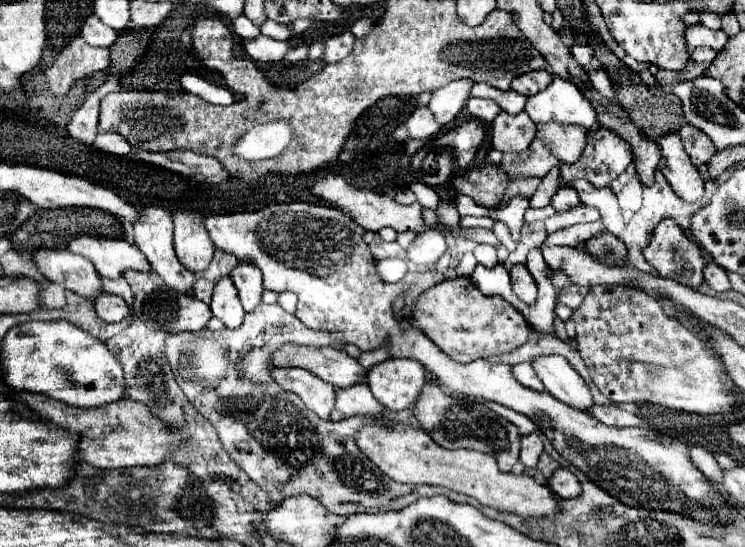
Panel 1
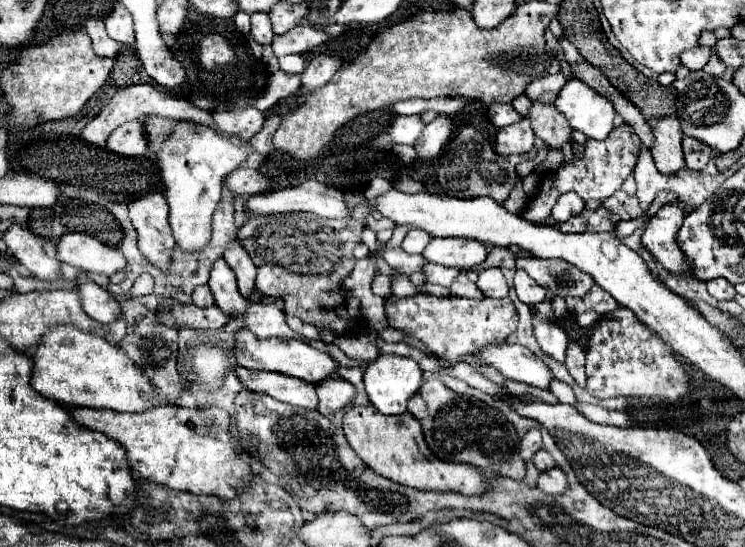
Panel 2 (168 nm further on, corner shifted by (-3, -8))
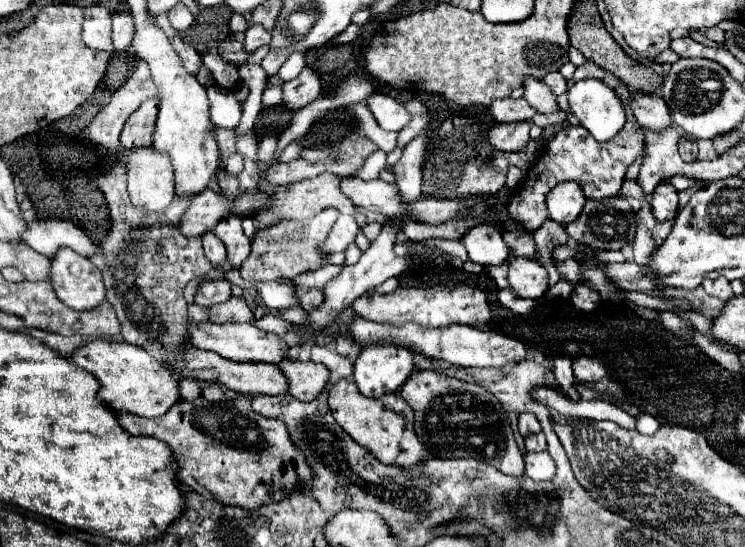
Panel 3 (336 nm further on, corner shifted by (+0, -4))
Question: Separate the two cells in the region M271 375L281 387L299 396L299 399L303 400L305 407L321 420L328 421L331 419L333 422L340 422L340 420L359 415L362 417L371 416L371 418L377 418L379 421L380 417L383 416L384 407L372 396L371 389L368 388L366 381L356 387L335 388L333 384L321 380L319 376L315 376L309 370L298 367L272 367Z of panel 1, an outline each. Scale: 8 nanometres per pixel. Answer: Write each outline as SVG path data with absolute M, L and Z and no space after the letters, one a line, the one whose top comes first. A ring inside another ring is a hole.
M272 367L271 375L281 387L299 396L305 407L319 419L326 421L330 419L336 403L336 388L333 384L321 380L319 376L305 368Z
M363 381L356 387L336 388L335 411L331 413L330 419L333 422L340 422L359 415L371 416L379 421L383 416L383 408L383 405L372 396L366 381Z

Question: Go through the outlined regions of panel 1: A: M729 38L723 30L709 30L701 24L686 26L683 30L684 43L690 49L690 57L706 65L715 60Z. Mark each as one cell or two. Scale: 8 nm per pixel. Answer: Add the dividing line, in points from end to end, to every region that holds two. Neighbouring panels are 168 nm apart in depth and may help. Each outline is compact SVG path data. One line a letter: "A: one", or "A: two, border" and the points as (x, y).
A: two, border (690, 49), (698, 46), (708, 46), (717, 53)

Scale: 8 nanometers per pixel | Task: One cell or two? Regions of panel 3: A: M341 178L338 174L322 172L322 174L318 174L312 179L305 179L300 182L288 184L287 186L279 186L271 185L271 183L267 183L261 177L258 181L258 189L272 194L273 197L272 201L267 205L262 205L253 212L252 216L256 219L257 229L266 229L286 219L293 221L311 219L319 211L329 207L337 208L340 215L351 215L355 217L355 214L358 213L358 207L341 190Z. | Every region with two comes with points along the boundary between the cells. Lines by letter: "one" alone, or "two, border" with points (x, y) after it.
A: one

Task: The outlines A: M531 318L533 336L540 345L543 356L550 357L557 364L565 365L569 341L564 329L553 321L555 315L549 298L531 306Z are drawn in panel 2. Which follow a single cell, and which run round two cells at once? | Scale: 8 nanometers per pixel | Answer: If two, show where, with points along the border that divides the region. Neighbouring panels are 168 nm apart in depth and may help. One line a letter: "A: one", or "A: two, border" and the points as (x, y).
A: one

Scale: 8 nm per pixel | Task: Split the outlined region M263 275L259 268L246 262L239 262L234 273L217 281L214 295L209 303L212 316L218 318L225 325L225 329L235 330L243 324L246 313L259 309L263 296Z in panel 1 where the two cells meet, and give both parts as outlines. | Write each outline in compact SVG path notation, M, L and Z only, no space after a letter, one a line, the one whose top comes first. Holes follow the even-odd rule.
M240 261L230 278L232 278L245 313L259 309L264 292L263 275L259 268Z
M225 277L217 281L209 309L212 316L223 322L225 329L235 330L241 327L246 313L242 308L232 278Z

